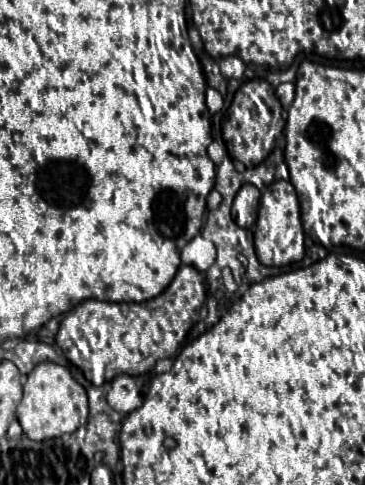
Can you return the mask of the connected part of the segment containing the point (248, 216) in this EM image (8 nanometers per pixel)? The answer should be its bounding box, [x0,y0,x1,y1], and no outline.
[233,185,259,229]

